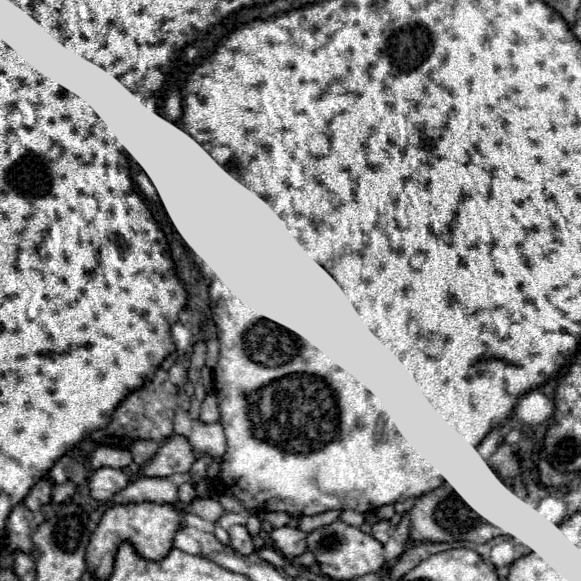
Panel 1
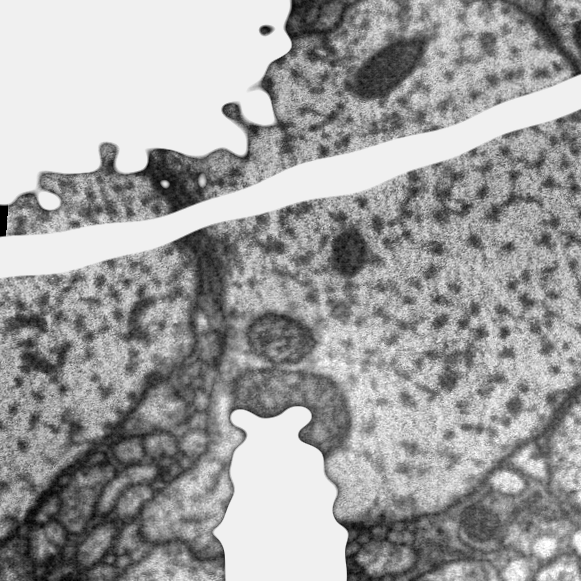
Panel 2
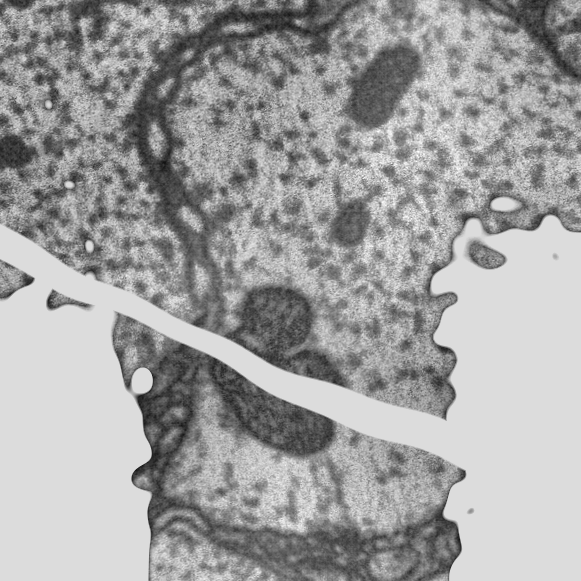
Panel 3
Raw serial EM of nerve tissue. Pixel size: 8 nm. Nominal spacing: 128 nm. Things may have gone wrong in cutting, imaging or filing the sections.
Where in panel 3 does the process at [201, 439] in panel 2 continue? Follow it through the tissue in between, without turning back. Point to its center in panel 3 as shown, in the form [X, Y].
[171, 439]

